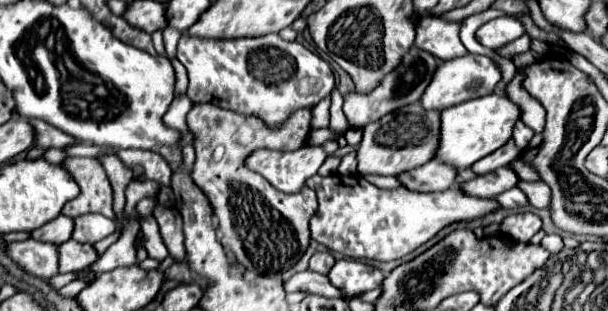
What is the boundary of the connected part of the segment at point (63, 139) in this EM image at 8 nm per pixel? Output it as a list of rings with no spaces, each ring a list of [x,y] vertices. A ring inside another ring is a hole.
[[[32,119],[30,121],[36,127],[36,145],[38,147],[70,147],[76,145],[78,141],[66,133],[62,133],[60,129],[56,129],[54,125],[42,121],[42,119]]]

